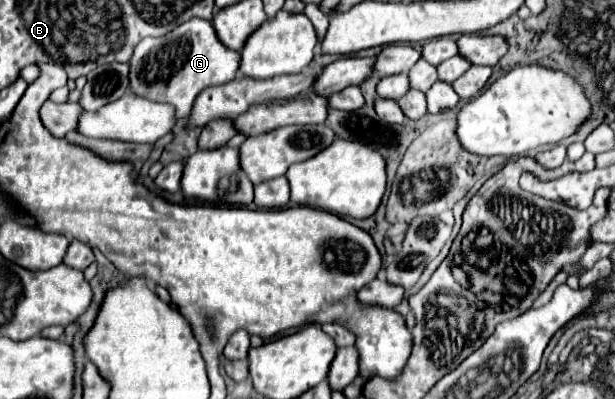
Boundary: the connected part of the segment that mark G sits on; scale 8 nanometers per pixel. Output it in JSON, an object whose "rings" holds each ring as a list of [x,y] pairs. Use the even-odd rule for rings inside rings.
{"rings":[[[191,18],[163,38],[147,38],[137,44],[131,58],[129,88],[143,98],[173,104],[177,110],[177,118],[185,118],[191,114],[193,102],[201,90],[227,84],[235,78],[239,62],[241,54],[229,50],[219,42],[215,28],[209,20]]]}

